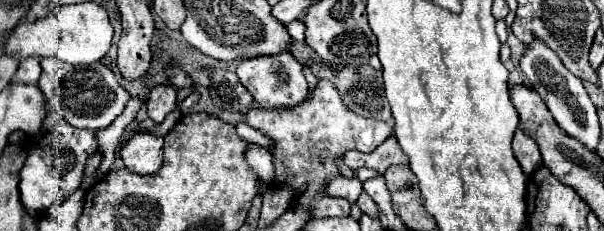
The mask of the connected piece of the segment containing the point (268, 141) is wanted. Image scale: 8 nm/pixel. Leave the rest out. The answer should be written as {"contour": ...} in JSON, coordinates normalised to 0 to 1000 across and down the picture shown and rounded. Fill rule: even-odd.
{"contour":[[[396,528],[396,537],[392,537],[392,580],[396,580],[402,606],[409,606],[409,615],[416,615],[416,623],[425,623],[425,632],[435,632],[435,641],[442,641],[442,649],[455,632],[452,597],[445,597],[445,589],[435,580],[432,563],[416,554],[416,545],[406,537],[406,528]]]}

